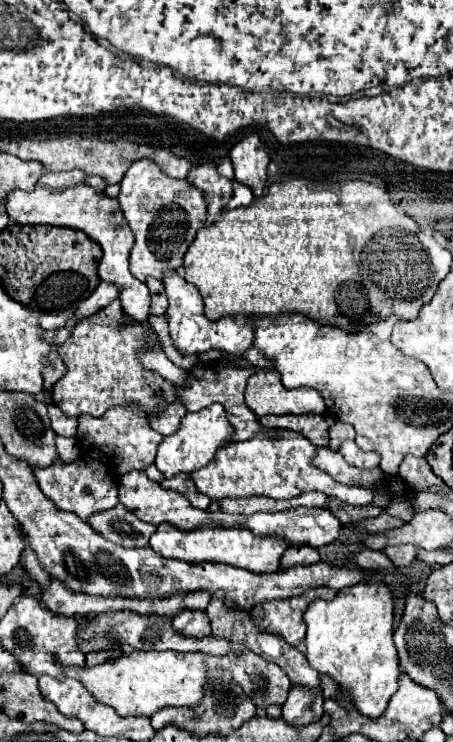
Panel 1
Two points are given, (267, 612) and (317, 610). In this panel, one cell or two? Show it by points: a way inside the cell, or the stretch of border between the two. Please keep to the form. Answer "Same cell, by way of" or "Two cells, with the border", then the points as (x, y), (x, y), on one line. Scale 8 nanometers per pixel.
Two cells, with the border (302, 646), (306, 632), (303, 616), (308, 610), (308, 605), (316, 599), (335, 599), (336, 595), (339, 595), (339, 590)

